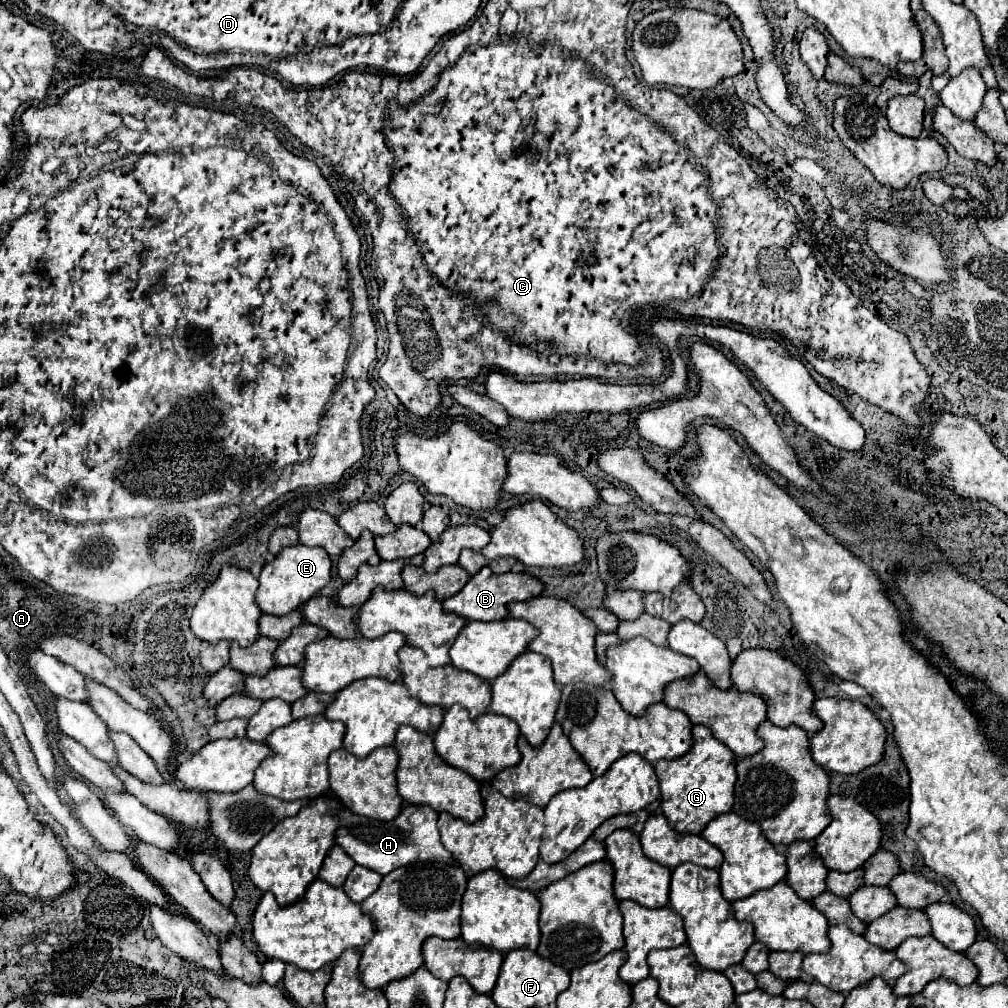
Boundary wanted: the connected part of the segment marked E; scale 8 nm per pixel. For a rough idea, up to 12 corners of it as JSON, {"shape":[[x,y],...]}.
{"shape":[[284,546],[260,572],[256,604],[284,616],[330,580],[320,546]]}

